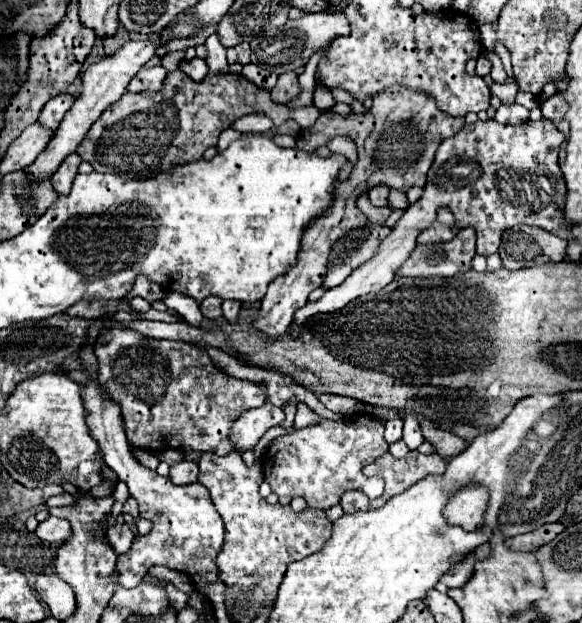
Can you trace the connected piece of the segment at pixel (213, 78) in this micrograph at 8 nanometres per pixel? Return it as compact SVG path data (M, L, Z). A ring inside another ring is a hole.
M176 70L168 74L158 94L124 92L124 96L108 106L94 122L76 154L90 162L96 172L120 174L126 180L150 178L166 172L174 164L200 160L208 146L216 146L222 130L252 112L268 114L276 126L288 119L296 120L302 129L313 126L320 116L320 110L313 105L290 110L282 104L274 104L270 92L238 74L208 74L204 82L194 82L184 72Z

